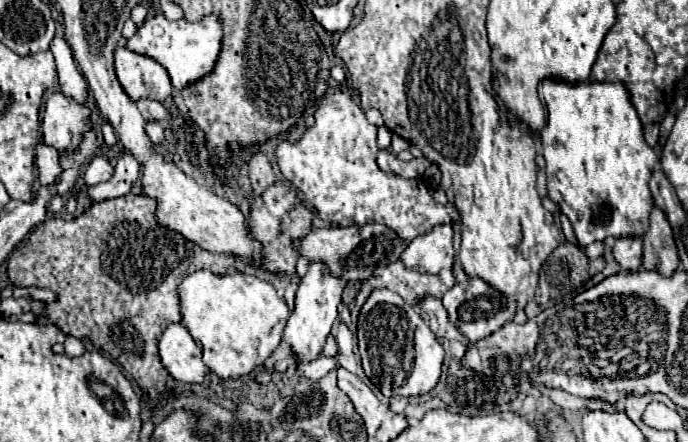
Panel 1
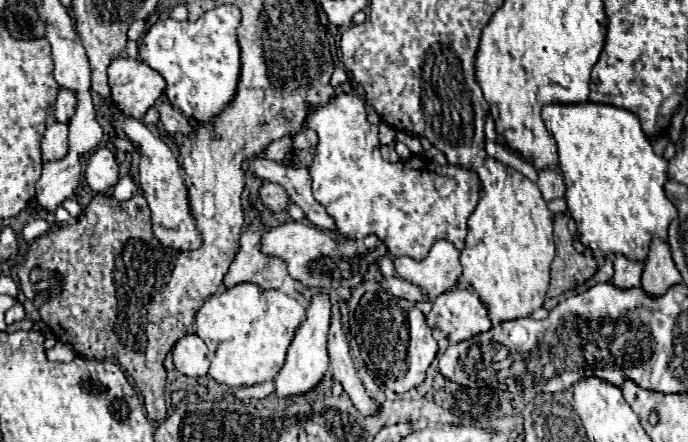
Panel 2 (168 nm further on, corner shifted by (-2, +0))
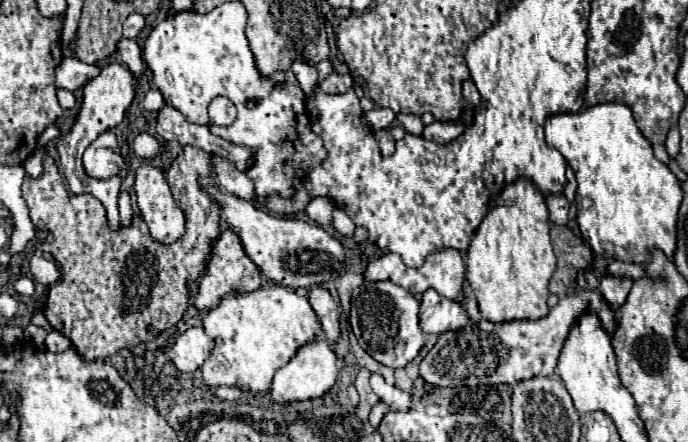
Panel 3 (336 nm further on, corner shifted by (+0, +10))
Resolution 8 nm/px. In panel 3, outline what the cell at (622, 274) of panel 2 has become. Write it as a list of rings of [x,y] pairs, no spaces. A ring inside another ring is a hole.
[[[605,274],[599,280],[599,292],[601,292],[601,296],[609,302],[609,306],[617,306],[617,308],[621,308],[625,304],[631,286],[633,286],[633,280],[629,276]]]

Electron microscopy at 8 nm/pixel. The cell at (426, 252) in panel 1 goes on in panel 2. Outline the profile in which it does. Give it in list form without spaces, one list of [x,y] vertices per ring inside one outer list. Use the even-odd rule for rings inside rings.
[[[439,240],[433,244],[423,262],[415,262],[407,256],[395,258],[395,270],[399,278],[419,286],[423,294],[433,300],[435,296],[449,292],[457,284],[461,276],[459,250],[455,250],[455,246],[447,240]]]

